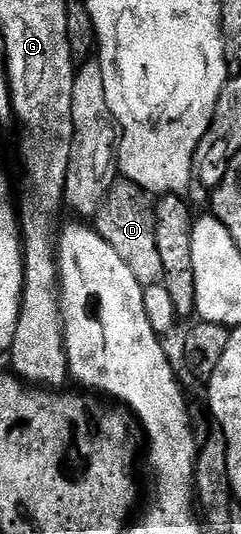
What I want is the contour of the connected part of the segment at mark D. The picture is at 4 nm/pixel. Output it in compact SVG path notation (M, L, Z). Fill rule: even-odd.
M118 180L107 192L103 204L99 208L95 219L95 229L111 248L131 268L135 280L141 286L160 286L165 281L163 276L163 260L159 257L159 247L155 244L155 212L154 199L145 189L136 186L128 180Z

